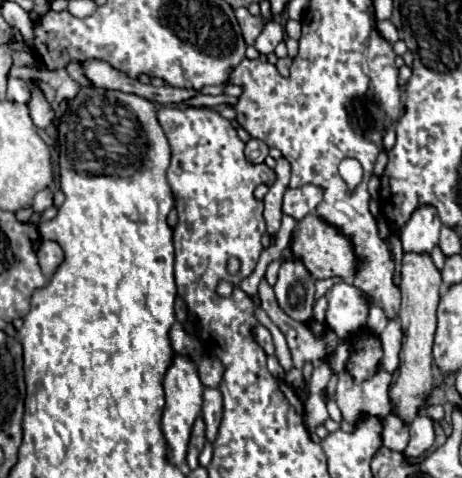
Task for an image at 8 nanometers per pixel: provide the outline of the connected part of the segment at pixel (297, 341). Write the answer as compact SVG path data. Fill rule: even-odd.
M265 278L259 284L258 295L260 295L261 307L268 313L268 317L272 319L272 323L284 333L286 341L288 341L288 347L290 347L290 353L292 353L292 369L288 371L286 375L286 383L294 389L300 387L302 383L302 365L306 361L312 361L312 363L330 363L336 355L336 347L338 347L338 339L336 339L336 333L328 329L328 335L324 335L324 339L312 339L312 333L308 331L308 325L304 323L296 323L292 317L284 315L284 311L280 311L280 305L276 303L276 295L272 291L272 287L267 283Z

